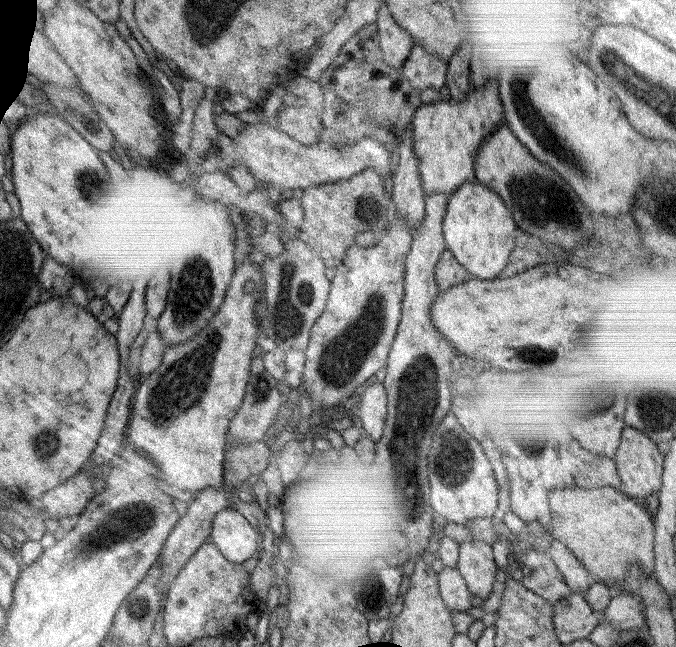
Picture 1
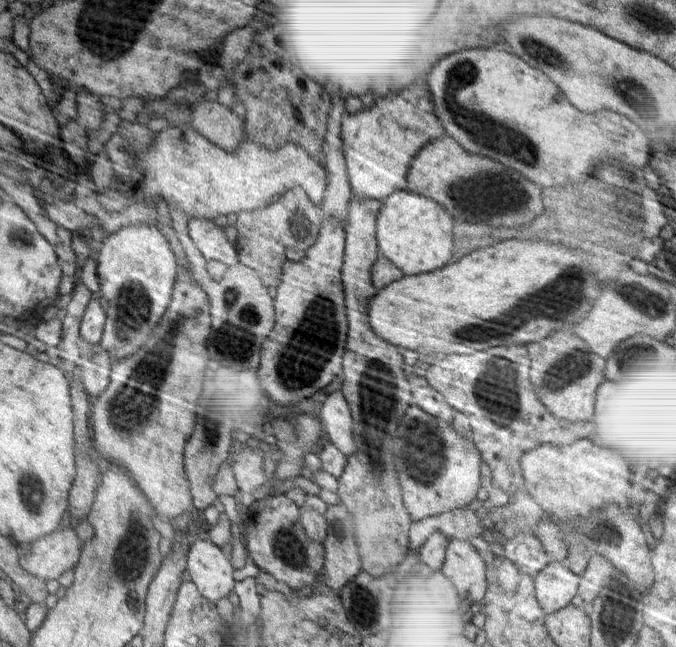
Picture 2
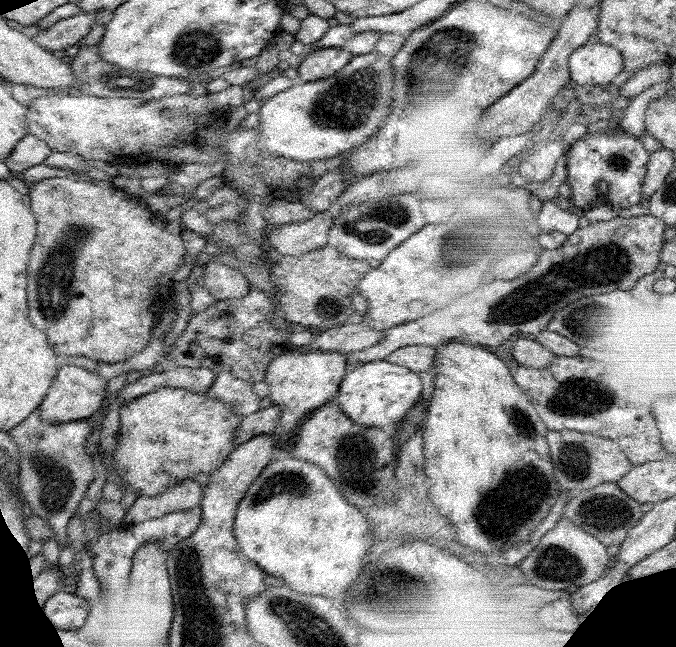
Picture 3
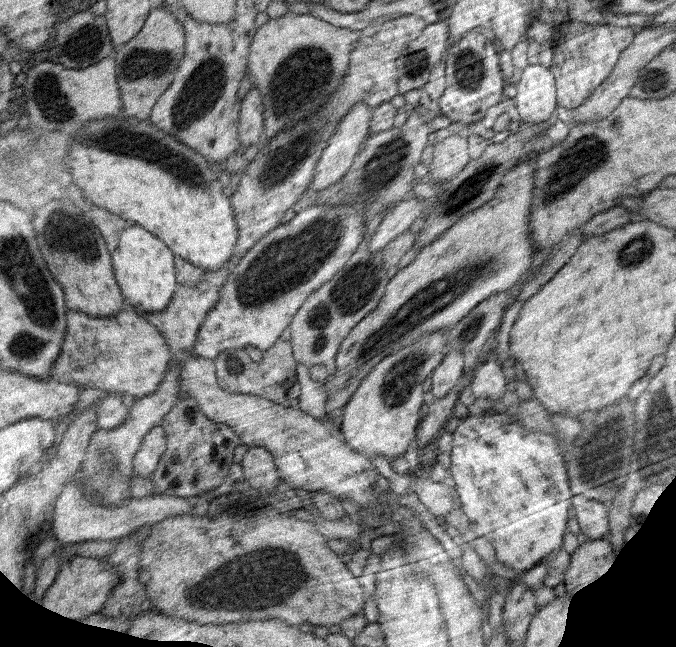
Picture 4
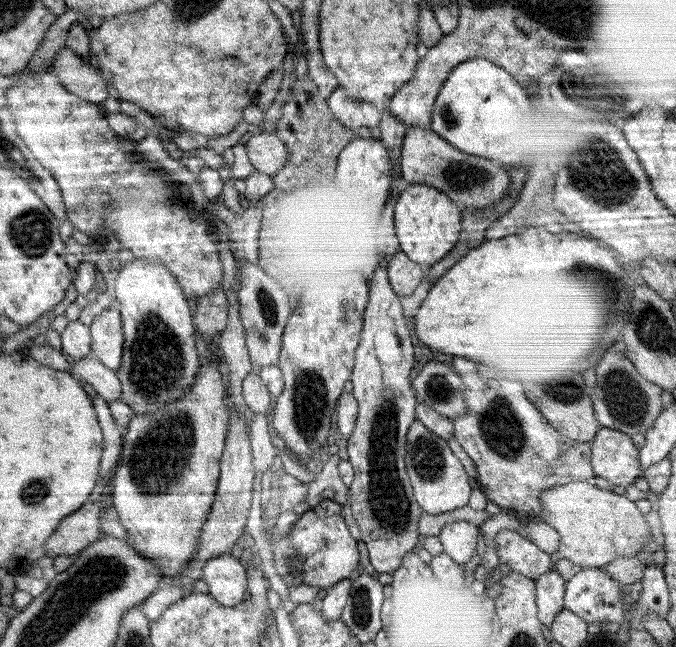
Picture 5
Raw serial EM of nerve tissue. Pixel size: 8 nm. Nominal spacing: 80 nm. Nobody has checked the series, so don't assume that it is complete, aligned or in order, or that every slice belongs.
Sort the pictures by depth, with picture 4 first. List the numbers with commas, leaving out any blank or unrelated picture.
4, 2, 1, 3, 5

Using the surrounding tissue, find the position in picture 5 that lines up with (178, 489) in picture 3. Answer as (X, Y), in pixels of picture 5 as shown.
(408, 17)

